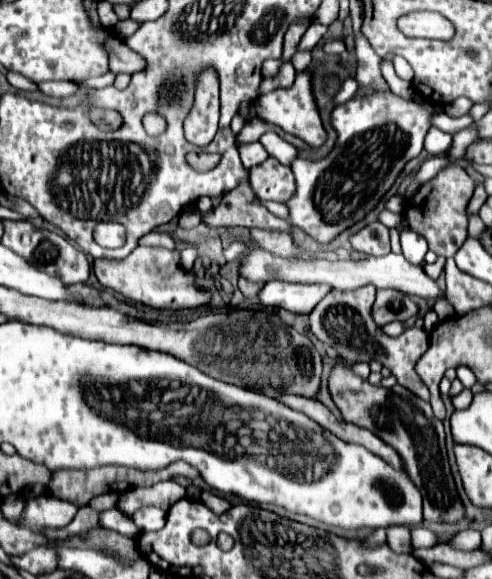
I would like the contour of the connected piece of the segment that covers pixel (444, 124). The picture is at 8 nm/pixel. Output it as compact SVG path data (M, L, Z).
M445 112L434 114L431 120L432 126L450 133L451 135L469 127L473 122L472 117L468 114L465 114L460 118L451 118Z

